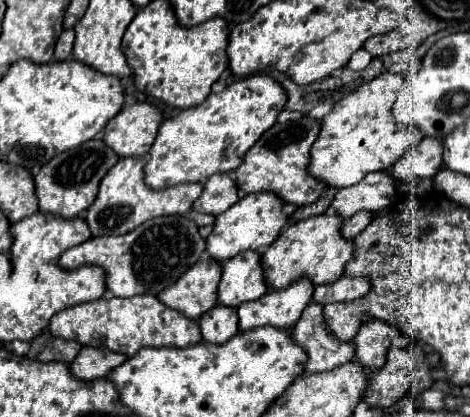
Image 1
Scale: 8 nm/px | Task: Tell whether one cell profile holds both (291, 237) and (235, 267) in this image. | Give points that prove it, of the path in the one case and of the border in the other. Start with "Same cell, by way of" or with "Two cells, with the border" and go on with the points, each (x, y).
Two cells, with the border (261, 253), (261, 257), (259, 259), (259, 267), (262, 267), (263, 283), (267, 284), (269, 291)

